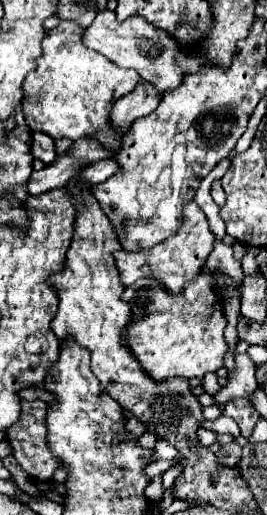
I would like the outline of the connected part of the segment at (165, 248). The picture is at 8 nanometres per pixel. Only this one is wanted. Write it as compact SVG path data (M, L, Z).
M192 200L184 206L182 226L168 240L156 244L148 252L146 250L136 250L136 252L120 250L114 256L116 256L116 266L120 270L120 278L122 278L124 286L130 286L138 278L156 278L160 284L164 284L164 288L170 294L180 294L184 284L200 274L200 270L206 264L206 258L212 252L212 248L214 248L214 234L208 228L208 220L206 220L204 212Z

